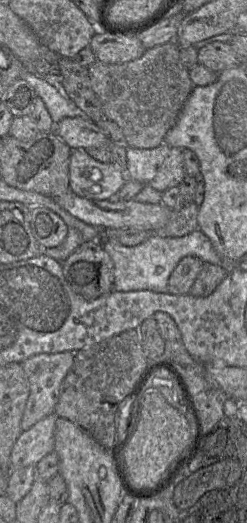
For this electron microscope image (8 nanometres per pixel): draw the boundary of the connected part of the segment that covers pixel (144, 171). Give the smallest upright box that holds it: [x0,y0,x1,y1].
[126,143,171,185]

